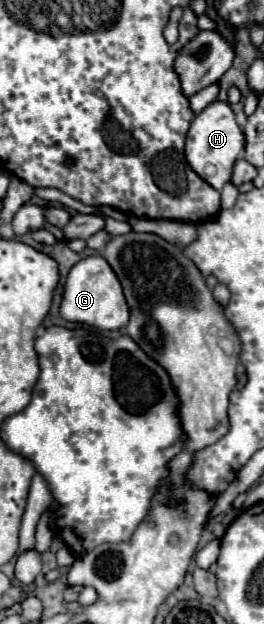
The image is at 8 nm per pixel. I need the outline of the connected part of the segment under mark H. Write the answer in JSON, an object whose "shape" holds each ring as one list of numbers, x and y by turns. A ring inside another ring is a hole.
{"shape":[[211,102,205,110,201,110,195,118,193,124,187,132,187,146,185,146,185,156,191,168,205,180,209,182,215,190,221,190,225,182,231,180,233,164,241,156,245,148,245,136,241,132,241,126,235,120,233,110,229,108,227,102],[207,166,213,166,215,172,205,172]]}

